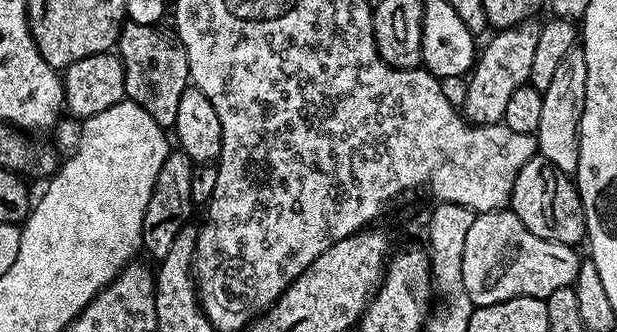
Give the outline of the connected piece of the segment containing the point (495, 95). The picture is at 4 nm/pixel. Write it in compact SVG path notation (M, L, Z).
M531 18L522 21L521 24L514 24L510 28L504 28L493 33L494 37L486 44L486 49L481 49L480 55L474 61L474 67L469 73L466 85L468 86L468 94L464 98L464 102L460 105L460 111L471 124L496 124L501 121L504 110L508 106L511 95L516 90L520 90L520 86L524 86L530 82L532 74L532 61L534 60L536 51L536 41L540 39L540 30L542 24L537 19Z

